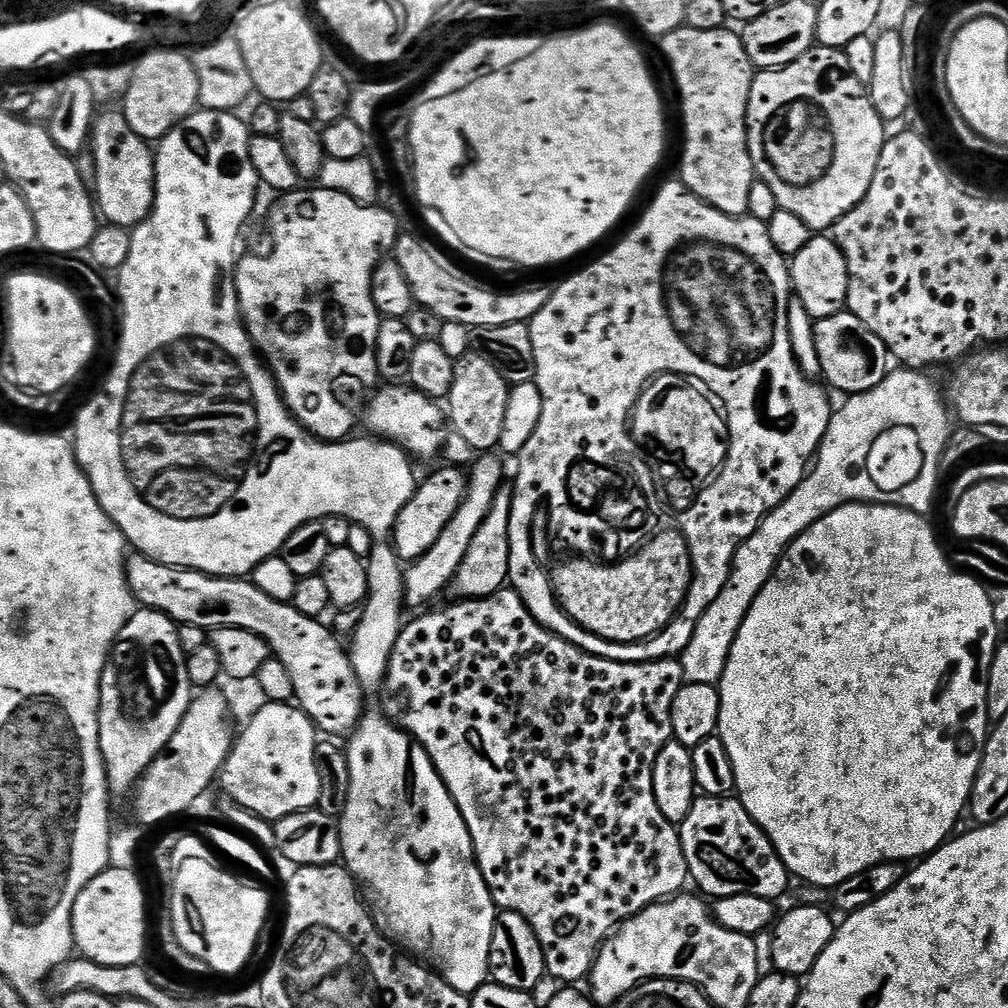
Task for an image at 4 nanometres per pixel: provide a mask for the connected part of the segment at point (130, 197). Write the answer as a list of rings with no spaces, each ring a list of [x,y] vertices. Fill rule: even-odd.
[[[119,107],[108,108],[92,122],[91,152],[96,163],[94,203],[99,215],[119,228],[138,227],[152,213],[156,197],[156,157],[149,141],[130,130],[130,122]]]

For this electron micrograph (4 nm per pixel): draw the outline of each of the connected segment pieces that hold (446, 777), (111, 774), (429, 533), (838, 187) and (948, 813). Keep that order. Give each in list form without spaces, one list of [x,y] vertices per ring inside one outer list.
[[[507,586],[499,588],[494,594],[483,596],[481,600],[465,600],[460,598],[455,602],[457,604],[448,604],[445,608],[433,607],[431,610],[428,610],[433,610],[433,612],[425,611],[423,614],[420,614],[425,614],[425,616],[420,616],[417,620],[410,621],[409,624],[407,621],[407,623],[401,627],[400,637],[394,646],[392,657],[388,663],[388,673],[384,675],[384,683],[382,685],[384,708],[382,707],[382,712],[397,728],[403,728],[416,743],[424,747],[426,754],[432,760],[433,766],[438,770],[442,782],[450,790],[450,794],[454,798],[454,802],[458,806],[458,810],[462,814],[466,826],[470,830],[470,838],[472,839],[472,845],[476,851],[476,861],[482,870],[482,878],[488,884],[488,889],[490,890],[492,900],[495,902],[497,909],[505,912],[513,912],[514,914],[522,914],[522,918],[526,918],[526,922],[530,922],[530,926],[542,946],[542,950],[544,951],[544,967],[547,975],[549,977],[553,976],[556,980],[561,980],[561,985],[576,986],[579,985],[579,980],[587,981],[589,977],[591,977],[592,967],[596,961],[596,956],[600,952],[600,947],[621,924],[625,924],[634,914],[646,910],[652,904],[657,904],[659,900],[671,900],[673,896],[681,895],[681,893],[685,891],[684,883],[686,885],[689,883],[688,863],[686,862],[686,854],[682,850],[679,827],[669,825],[666,814],[662,814],[662,810],[658,810],[658,802],[654,798],[654,762],[658,758],[662,746],[666,746],[669,740],[673,739],[672,703],[678,694],[678,690],[686,682],[684,671],[682,670],[679,659],[676,658],[671,660],[651,660],[650,662],[638,662],[632,658],[628,658],[628,660],[627,658],[618,660],[598,658],[594,654],[590,654],[586,650],[574,646],[570,642],[566,642],[566,638],[562,638],[558,634],[554,634],[550,630],[546,630],[542,627],[530,614],[530,610],[526,610],[522,598],[518,598],[518,594],[515,590]]]
[[[153,608],[138,610],[127,626],[116,636],[116,643],[108,653],[108,661],[100,683],[100,709],[98,710],[98,742],[104,759],[108,790],[113,797],[133,791],[146,770],[164,749],[178,730],[186,710],[192,704],[194,689],[190,674],[186,674],[188,657],[180,645],[178,625],[166,614]]]
[[[443,466],[437,472],[432,472],[428,477],[421,479],[416,485],[416,493],[406,502],[402,514],[398,514],[396,524],[390,533],[390,543],[396,550],[401,561],[411,562],[422,558],[434,542],[438,542],[438,534],[454,518],[458,506],[464,501],[468,489],[467,475],[459,467]]]
[[[813,47],[809,55],[790,62],[790,66],[766,68],[752,78],[748,99],[748,149],[757,177],[770,186],[779,211],[802,218],[813,233],[827,233],[870,190],[878,158],[886,139],[885,120],[874,110],[866,85],[858,82],[839,48]]]
[[[844,504],[838,510],[826,514],[810,530],[806,530],[794,543],[785,550],[784,556],[778,562],[772,577],[762,586],[758,598],[754,598],[754,606],[746,614],[738,634],[734,638],[734,646],[730,646],[730,658],[726,658],[726,670],[719,682],[720,689],[720,726],[718,735],[722,746],[726,746],[726,754],[730,754],[730,766],[734,766],[734,782],[736,783],[735,795],[741,806],[754,818],[756,825],[770,838],[774,850],[782,858],[789,873],[816,888],[831,890],[846,882],[846,878],[854,878],[854,874],[862,874],[879,864],[894,864],[897,862],[919,862],[932,852],[937,852],[944,841],[949,839],[957,831],[956,823],[960,815],[965,815],[972,799],[972,787],[976,781],[976,775],[982,762],[984,743],[988,740],[990,721],[987,716],[987,676],[990,674],[991,660],[995,650],[1001,643],[1001,625],[996,621],[996,604],[992,596],[983,588],[985,586],[974,575],[966,573],[953,574],[948,564],[944,564],[940,552],[936,552],[936,544],[930,539],[934,531],[933,525],[928,525],[923,515],[919,512],[911,512],[905,508],[899,508],[893,504]]]

